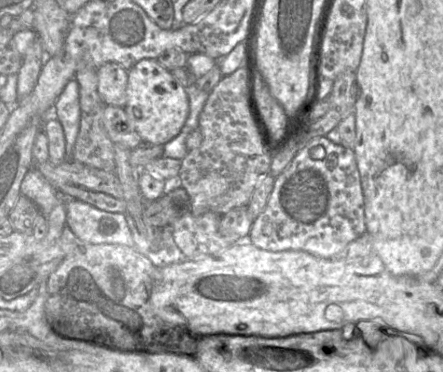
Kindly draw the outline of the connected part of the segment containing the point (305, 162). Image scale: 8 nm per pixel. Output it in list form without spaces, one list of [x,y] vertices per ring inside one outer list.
[[[322,136],[308,142],[275,178],[267,204],[253,221],[247,238],[249,243],[267,251],[298,250],[320,258],[333,258],[365,232],[364,195],[355,153]]]

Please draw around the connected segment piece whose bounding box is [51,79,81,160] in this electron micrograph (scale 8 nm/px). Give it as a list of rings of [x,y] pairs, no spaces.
[[[70,80],[56,99],[51,112],[62,125],[66,140],[66,158],[72,160],[74,144],[80,128],[81,108],[79,103],[79,85]]]

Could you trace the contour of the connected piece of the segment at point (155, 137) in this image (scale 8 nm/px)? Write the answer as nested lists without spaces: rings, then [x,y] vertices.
[[[144,58],[128,70],[126,102],[123,106],[130,125],[143,142],[165,144],[179,135],[189,115],[186,87],[156,59]]]

